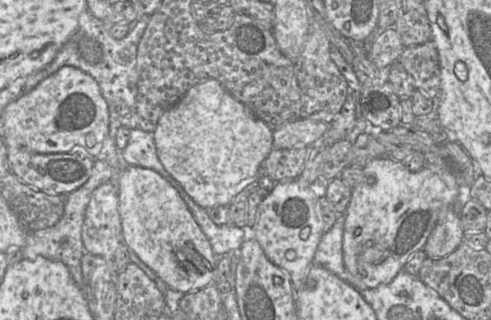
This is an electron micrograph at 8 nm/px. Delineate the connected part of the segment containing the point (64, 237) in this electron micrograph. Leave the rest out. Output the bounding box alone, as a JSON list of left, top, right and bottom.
[21,159,113,289]

